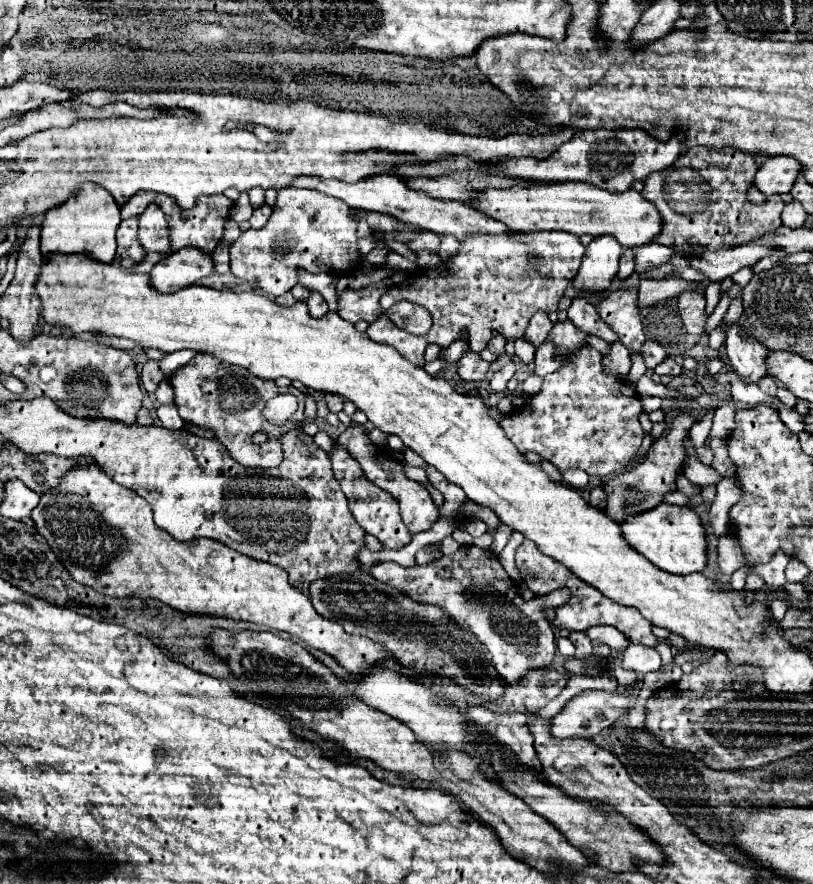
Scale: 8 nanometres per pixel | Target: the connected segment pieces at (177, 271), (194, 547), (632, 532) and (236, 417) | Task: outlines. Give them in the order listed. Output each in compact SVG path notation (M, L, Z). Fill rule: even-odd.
M182 248L158 264L154 264L150 276L152 286L158 292L176 292L196 284L196 280L216 274L216 264L210 254L200 248Z
M96 464L70 468L60 478L60 484L56 488L50 488L40 496L40 502L32 510L30 518L34 522L34 528L44 536L44 540L50 544L52 552L62 562L62 566L72 574L72 578L80 584L86 584L98 590L104 596L158 598L164 604L182 612L216 614L216 616L248 620L254 624L264 624L268 628L288 632L298 640L306 642L308 646L326 652L348 672L356 672L356 674L368 672L374 664L378 664L378 660L384 660L390 656L380 644L364 636L352 636L344 628L340 628L340 624L328 618L322 618L312 608L312 602L308 600L308 596L304 596L294 586L290 586L288 572L284 572L282 568L276 568L268 562L252 560L212 538L194 538L188 542L180 542L172 538L166 530L154 524L152 508L142 496L138 496L130 488L116 484Z
M658 504L648 512L640 512L636 516L628 516L620 522L620 530L624 540L640 552L654 566L662 568L670 574L690 574L702 572L706 566L706 540L698 514L688 506L674 504Z
M194 356L186 366L178 368L172 374L170 384L176 394L174 404L180 412L180 418L186 422L194 422L200 428L214 430L216 438L224 442L238 464L272 468L282 462L284 452L280 438L288 430L280 426L270 426L260 414L266 400L282 392L282 388L278 388L272 380L260 380L250 372L244 372L244 368L236 368L236 365L232 366L217 358L212 360L212 356ZM256 432L264 432L268 440L264 444L254 444L252 436Z

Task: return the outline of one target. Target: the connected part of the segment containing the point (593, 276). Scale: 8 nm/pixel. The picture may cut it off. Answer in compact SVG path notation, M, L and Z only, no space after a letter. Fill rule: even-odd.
M596 236L582 258L580 272L574 278L574 286L582 292L604 292L618 272L618 260L622 246L614 236Z

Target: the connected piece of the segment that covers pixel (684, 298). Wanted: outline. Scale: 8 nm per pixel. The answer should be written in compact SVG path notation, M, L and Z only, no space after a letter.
M686 290L678 296L680 316L690 334L704 334L708 314L706 314L706 300L694 290Z

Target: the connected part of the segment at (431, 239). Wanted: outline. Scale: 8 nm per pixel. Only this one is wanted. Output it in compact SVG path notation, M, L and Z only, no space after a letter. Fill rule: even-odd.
M416 230L412 240L408 240L408 248L410 250L430 250L430 252L438 252L440 248L440 234L432 232L432 230Z

